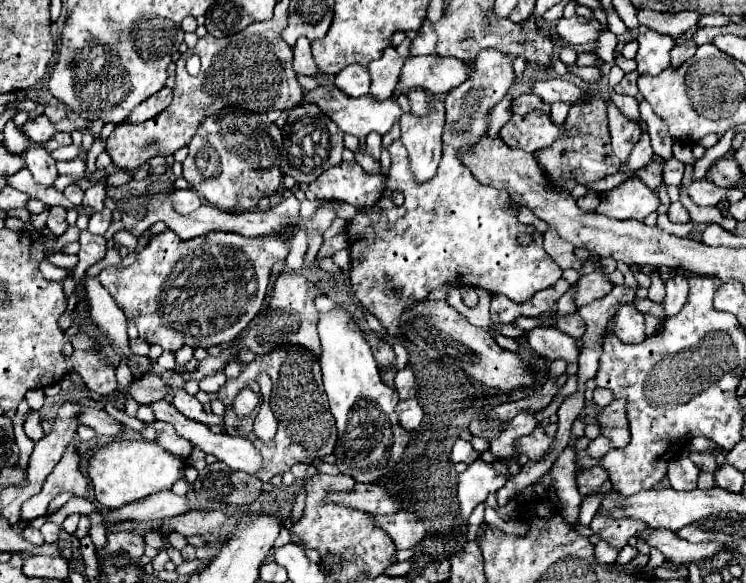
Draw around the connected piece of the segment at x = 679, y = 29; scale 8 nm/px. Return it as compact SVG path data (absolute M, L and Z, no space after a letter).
M637 11L637 19L641 21L641 25L655 29L657 33L669 35L673 39L677 39L679 35L683 35L687 29L695 27L699 21L699 13L693 11L685 11L685 13L657 13L657 11Z

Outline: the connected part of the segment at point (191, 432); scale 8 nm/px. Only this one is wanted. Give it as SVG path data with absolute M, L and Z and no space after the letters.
M153 401L153 403L149 403L149 407L153 409L153 413L155 413L155 417L159 419L159 421L165 421L165 423L171 423L173 427L175 427L175 431L181 435L181 437L185 437L187 441L191 441L195 447L199 447L203 453L213 453L219 461L223 461L223 463L227 463L231 469L235 469L235 471L247 471L249 475L257 475L259 471L261 471L261 463L263 463L263 457L259 455L259 451L251 445L251 441L245 441L243 437L231 437L231 435L227 435L227 433L211 433L209 431L209 427L207 425L203 425L203 423L197 423L197 421L187 421L187 417L183 417L169 401Z

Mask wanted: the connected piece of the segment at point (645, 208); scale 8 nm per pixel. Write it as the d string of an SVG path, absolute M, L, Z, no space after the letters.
M629 179L619 187L601 193L597 213L613 219L635 219L643 221L649 213L659 207L659 197L639 179Z

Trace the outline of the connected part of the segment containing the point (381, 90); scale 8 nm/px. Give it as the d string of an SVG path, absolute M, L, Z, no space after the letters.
M387 47L381 59L369 63L369 73L371 73L371 93L369 95L379 97L381 101L391 97L399 81L401 67L403 67L403 59L397 55L395 47Z

